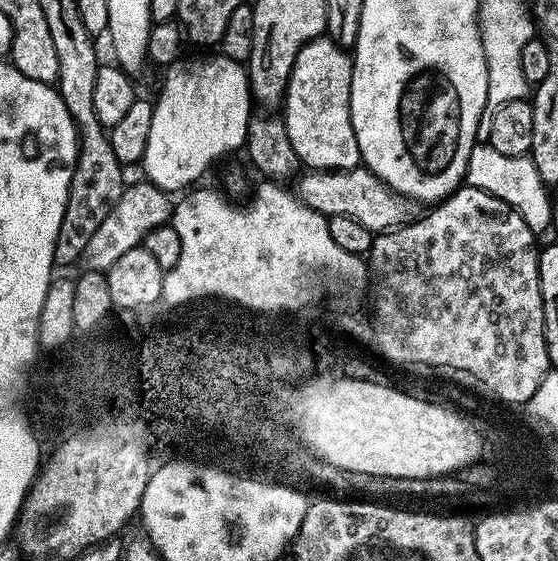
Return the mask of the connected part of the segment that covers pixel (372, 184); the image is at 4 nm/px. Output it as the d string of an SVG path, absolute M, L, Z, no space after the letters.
M364 168L305 172L296 179L295 185L297 185L296 196L303 204L307 204L307 208L315 208L315 212L326 216L331 214L351 216L351 220L359 220L363 228L374 232L394 229L410 221L415 214L412 205L403 204L398 195L394 194L385 183L380 182L370 170Z

